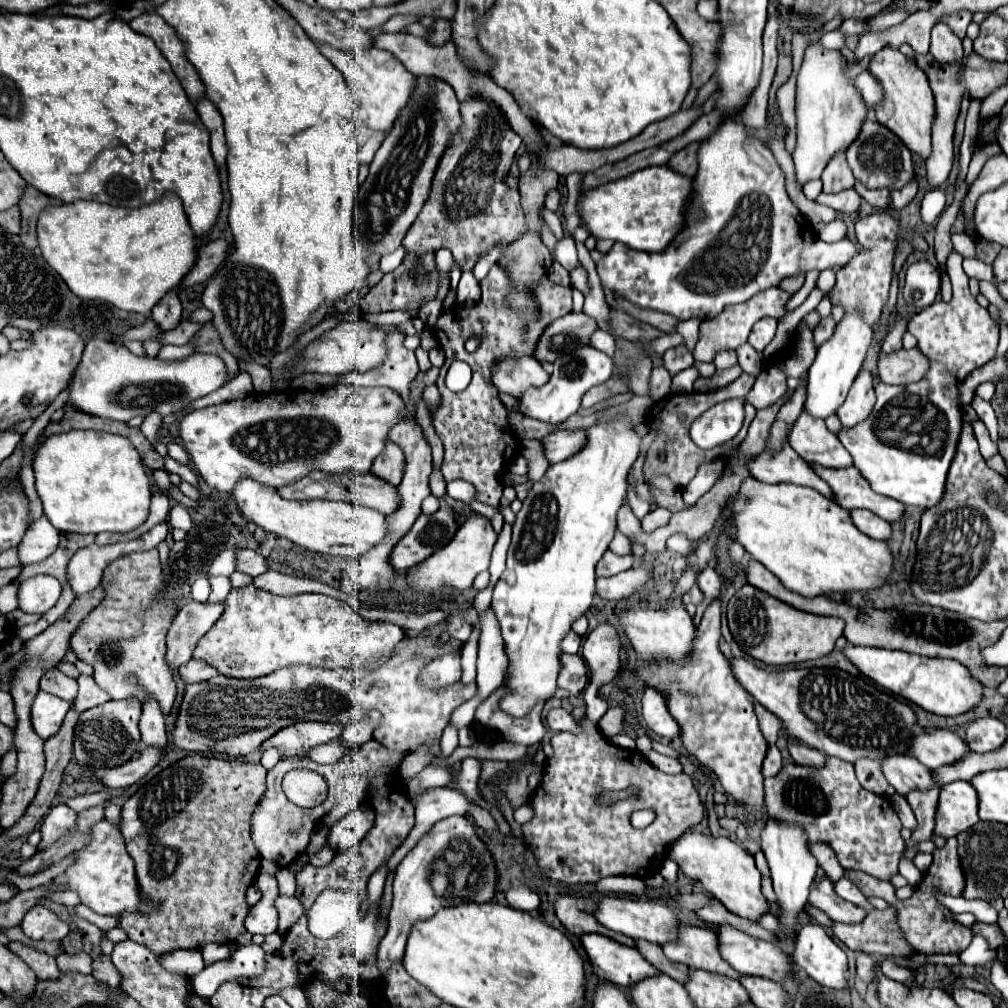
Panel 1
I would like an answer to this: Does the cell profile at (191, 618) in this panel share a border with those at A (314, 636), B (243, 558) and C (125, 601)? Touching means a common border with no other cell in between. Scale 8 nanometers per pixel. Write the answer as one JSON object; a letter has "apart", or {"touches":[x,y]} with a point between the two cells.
{"A":{"touches":[208,629]},"B":"apart","C":{"touches":[165,642]}}

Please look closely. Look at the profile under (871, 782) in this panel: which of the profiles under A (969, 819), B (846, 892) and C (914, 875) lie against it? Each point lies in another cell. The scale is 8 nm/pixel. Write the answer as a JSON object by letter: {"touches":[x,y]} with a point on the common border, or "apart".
{"A":"apart","B":"apart","C":"apart"}

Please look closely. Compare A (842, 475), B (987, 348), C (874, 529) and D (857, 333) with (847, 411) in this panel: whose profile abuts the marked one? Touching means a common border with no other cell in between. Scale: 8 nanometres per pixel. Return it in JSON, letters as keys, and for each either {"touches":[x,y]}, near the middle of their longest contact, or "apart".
{"A":"apart","B":{"touches":[864,419]},"C":"apart","D":{"touches":[849,389]}}

